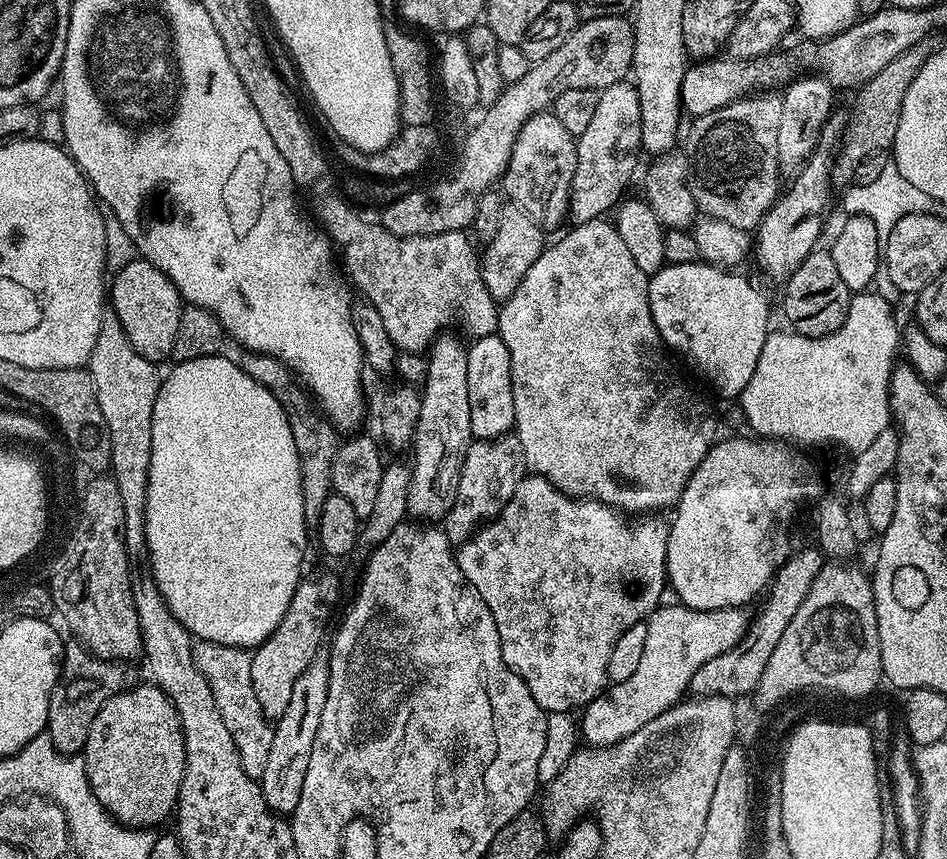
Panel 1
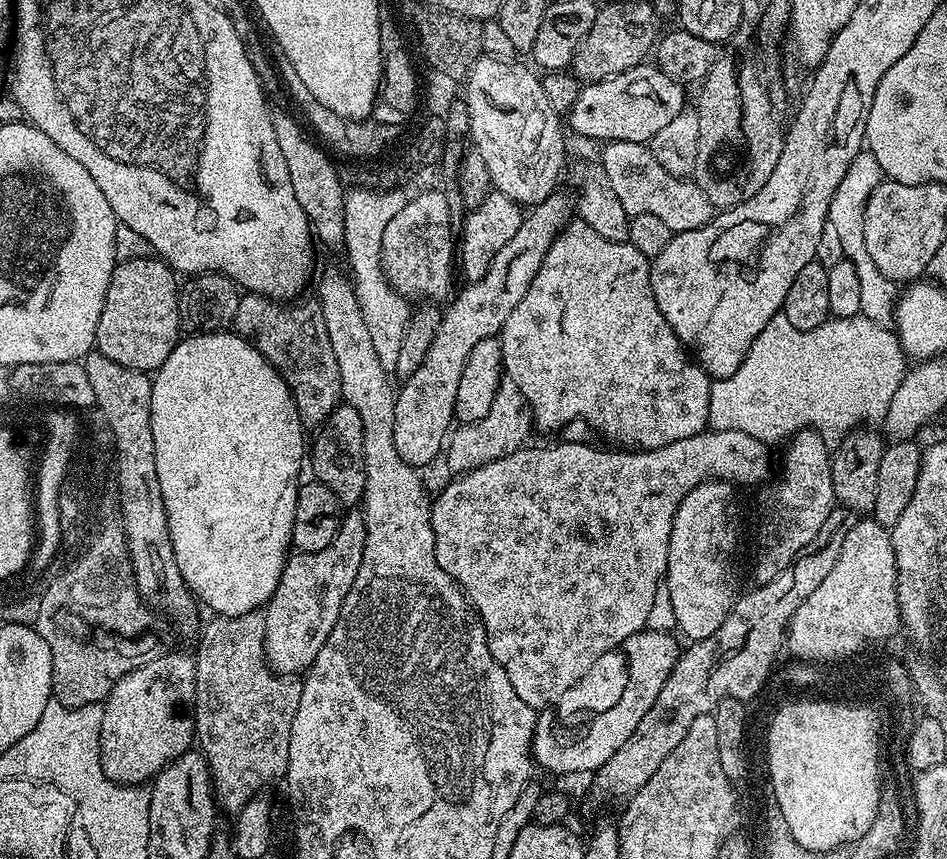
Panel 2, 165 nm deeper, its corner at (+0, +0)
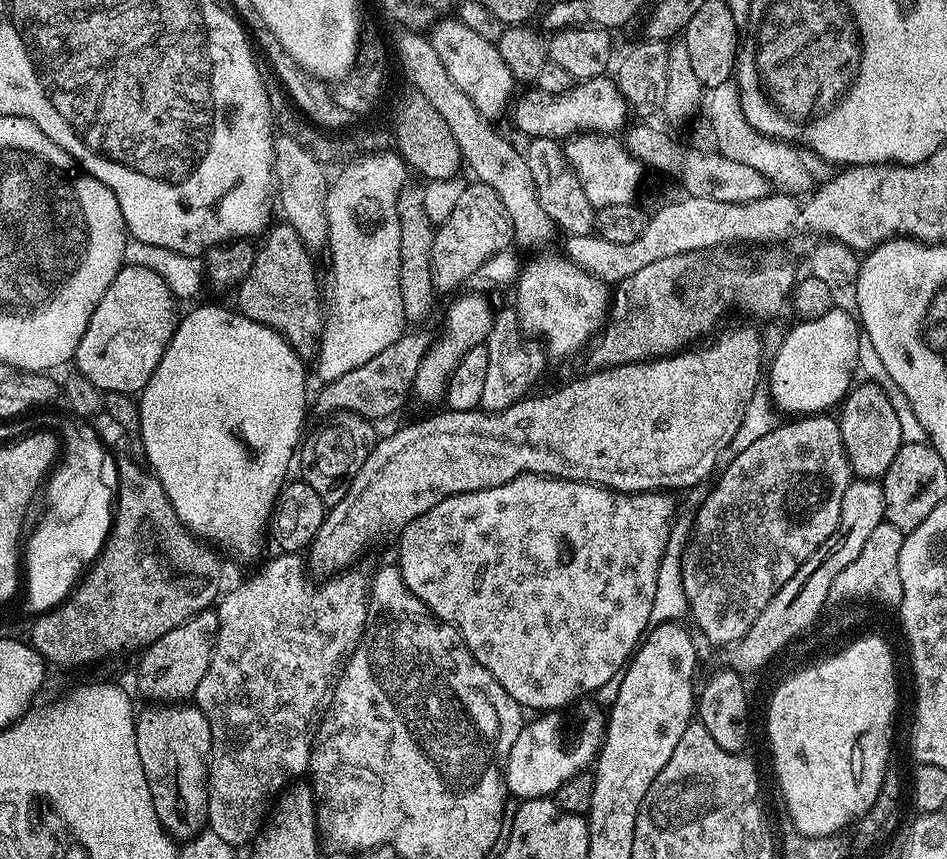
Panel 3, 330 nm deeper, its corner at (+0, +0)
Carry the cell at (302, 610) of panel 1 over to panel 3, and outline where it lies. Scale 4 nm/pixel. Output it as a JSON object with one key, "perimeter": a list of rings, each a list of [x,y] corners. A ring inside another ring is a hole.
{"perimeter":[[[732,328],[729,332],[723,332],[721,331],[711,342],[705,343],[703,346],[693,347],[691,350],[678,352],[675,356],[662,356],[638,364],[619,364],[613,368],[589,371],[589,376],[580,376],[577,380],[572,380],[569,384],[564,384],[561,388],[546,393],[545,396],[529,394],[524,399],[514,402],[514,406],[501,412],[443,410],[444,412],[438,413],[437,416],[428,416],[425,420],[404,424],[401,428],[394,429],[389,436],[381,435],[377,439],[376,445],[370,450],[370,454],[366,454],[366,462],[362,462],[362,470],[358,470],[358,474],[354,474],[354,482],[350,482],[344,497],[325,511],[322,526],[306,549],[307,571],[309,573],[317,572],[320,578],[328,578],[333,574],[349,571],[355,565],[352,563],[359,556],[366,555],[371,548],[378,547],[383,540],[388,540],[391,536],[392,539],[399,537],[409,522],[426,514],[426,510],[430,510],[447,496],[453,496],[455,492],[473,492],[482,488],[500,486],[510,482],[521,472],[533,472],[539,476],[558,476],[564,480],[586,480],[590,484],[601,484],[603,488],[612,488],[616,492],[649,492],[673,490],[672,488],[687,490],[693,488],[695,484],[705,483],[709,479],[708,474],[717,469],[716,460],[720,456],[720,452],[729,447],[734,434],[744,422],[745,415],[749,411],[748,403],[751,402],[752,395],[756,392],[756,386],[760,382],[760,358],[764,354],[764,350],[760,346],[760,336],[754,329]]]}

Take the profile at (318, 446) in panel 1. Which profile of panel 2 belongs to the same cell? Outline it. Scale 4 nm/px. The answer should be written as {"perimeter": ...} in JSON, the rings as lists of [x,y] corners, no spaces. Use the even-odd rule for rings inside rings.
{"perimeter":[[[241,295],[232,328],[236,335],[249,340],[260,351],[262,358],[266,358],[274,370],[278,370],[292,391],[301,424],[319,426],[342,402],[338,361],[334,358],[334,346],[330,346],[330,338],[326,334],[320,304],[315,298],[303,299],[281,302],[271,296]]]}

